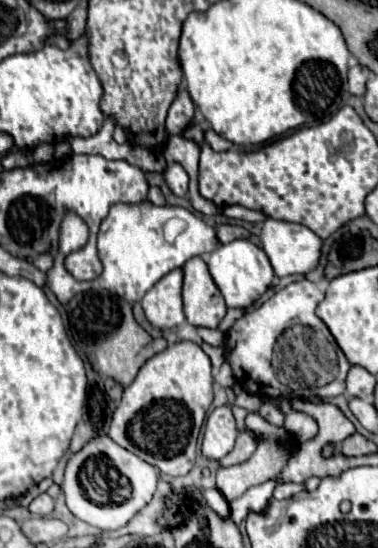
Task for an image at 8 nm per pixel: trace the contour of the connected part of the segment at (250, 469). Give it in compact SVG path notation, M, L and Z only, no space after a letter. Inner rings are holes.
M260 441L254 455L244 463L218 469L216 487L228 501L234 501L246 489L274 479L276 473L278 473L278 443Z

